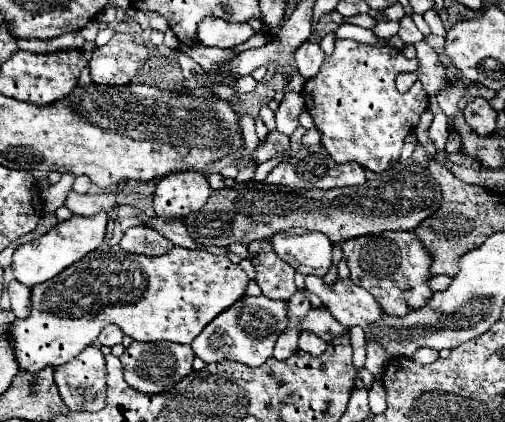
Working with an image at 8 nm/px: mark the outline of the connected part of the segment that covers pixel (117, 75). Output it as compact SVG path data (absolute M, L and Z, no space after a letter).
M116 33L104 47L94 49L90 59L90 77L98 85L128 85L148 61L148 47L138 43L130 33Z

